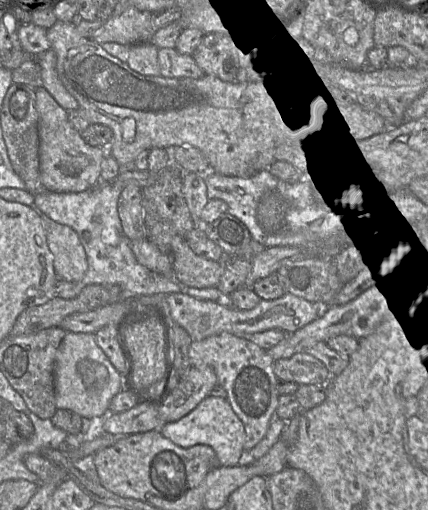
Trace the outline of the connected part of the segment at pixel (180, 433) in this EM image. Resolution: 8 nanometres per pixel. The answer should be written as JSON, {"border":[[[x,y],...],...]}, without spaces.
{"border":[[[212,395],[202,400],[194,410],[178,421],[162,426],[160,432],[165,438],[182,448],[198,444],[210,446],[214,450],[220,466],[238,465],[246,441],[245,426],[229,400]]]}

